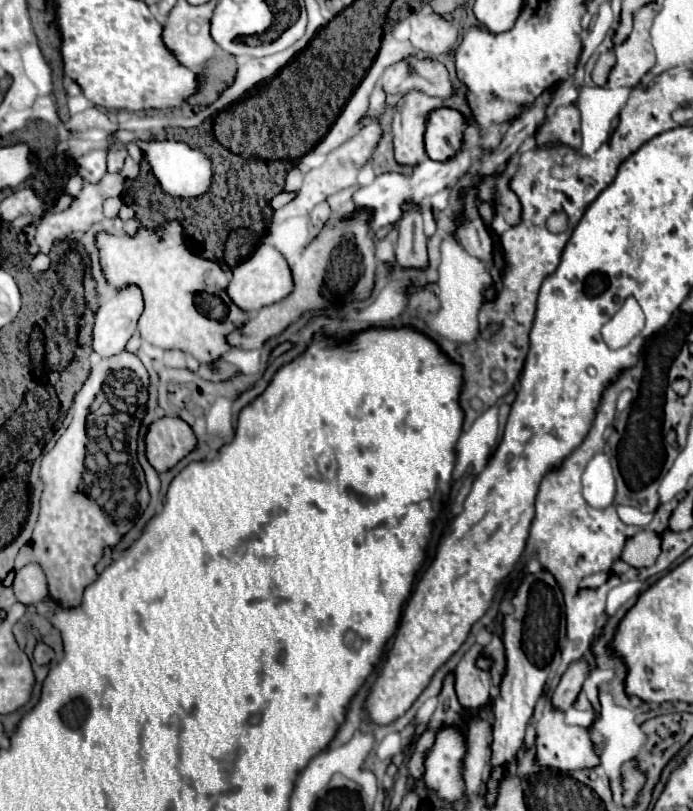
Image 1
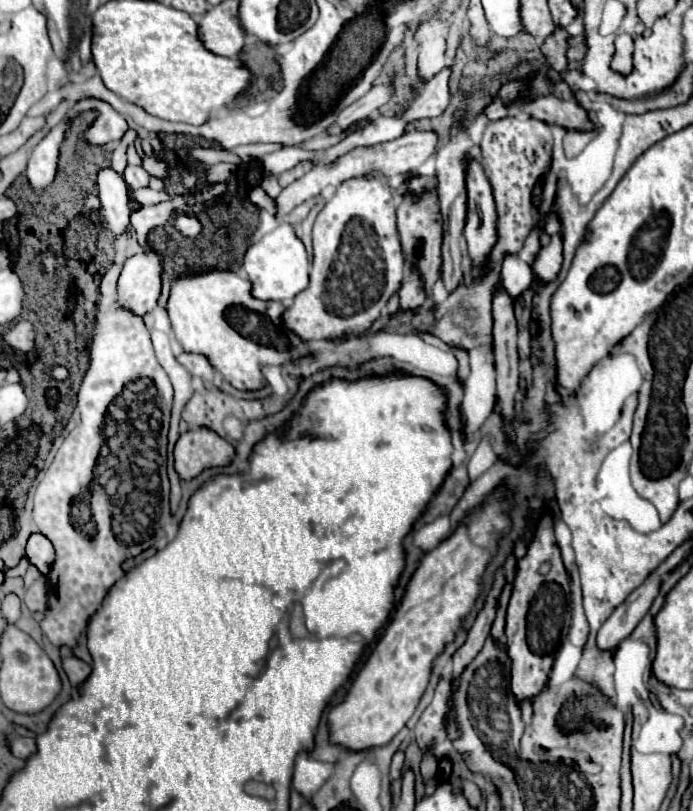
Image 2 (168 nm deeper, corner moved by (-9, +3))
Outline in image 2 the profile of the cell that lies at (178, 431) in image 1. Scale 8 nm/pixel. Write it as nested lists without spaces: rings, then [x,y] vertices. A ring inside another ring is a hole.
[[[192,429],[180,435],[174,447],[174,467],[180,479],[194,479],[204,469],[224,467],[236,457],[236,449],[210,429]]]

